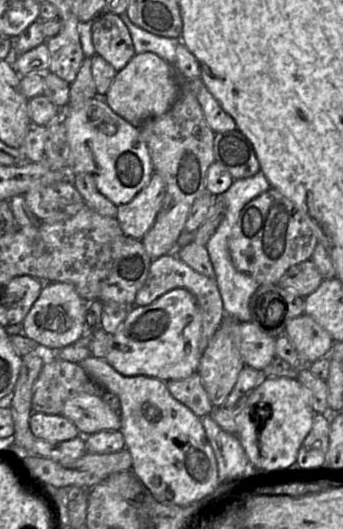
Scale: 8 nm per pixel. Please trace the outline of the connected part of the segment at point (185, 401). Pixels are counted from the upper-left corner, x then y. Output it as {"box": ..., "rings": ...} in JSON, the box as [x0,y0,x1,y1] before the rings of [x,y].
{"box":[166,371,213,418],"rings":[[[198,371],[186,379],[166,381],[166,385],[171,395],[197,417],[203,418],[213,411]]]}

